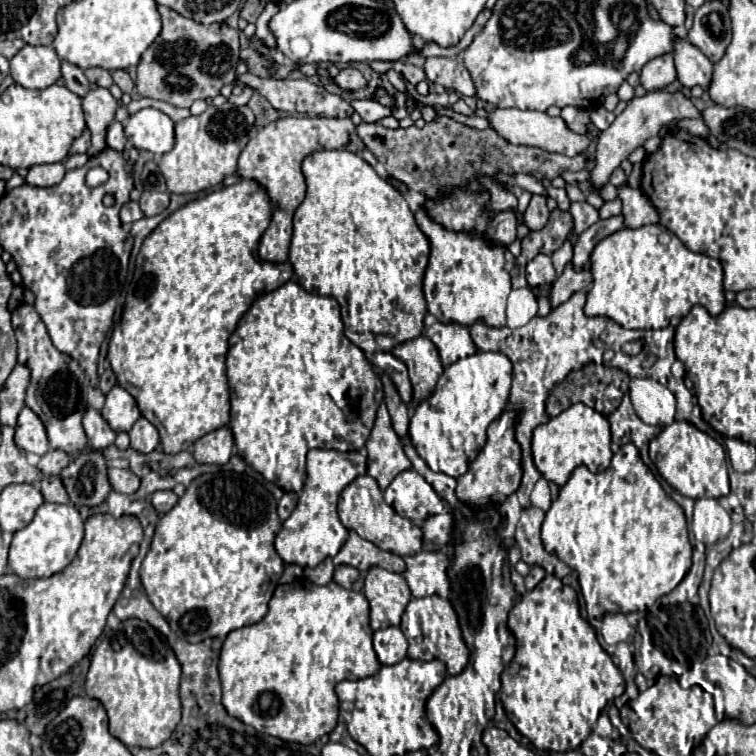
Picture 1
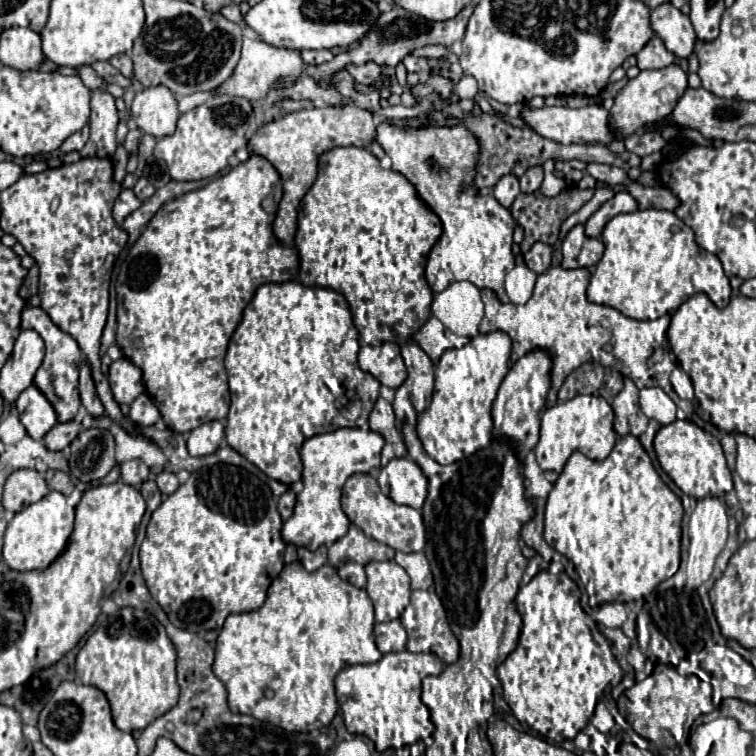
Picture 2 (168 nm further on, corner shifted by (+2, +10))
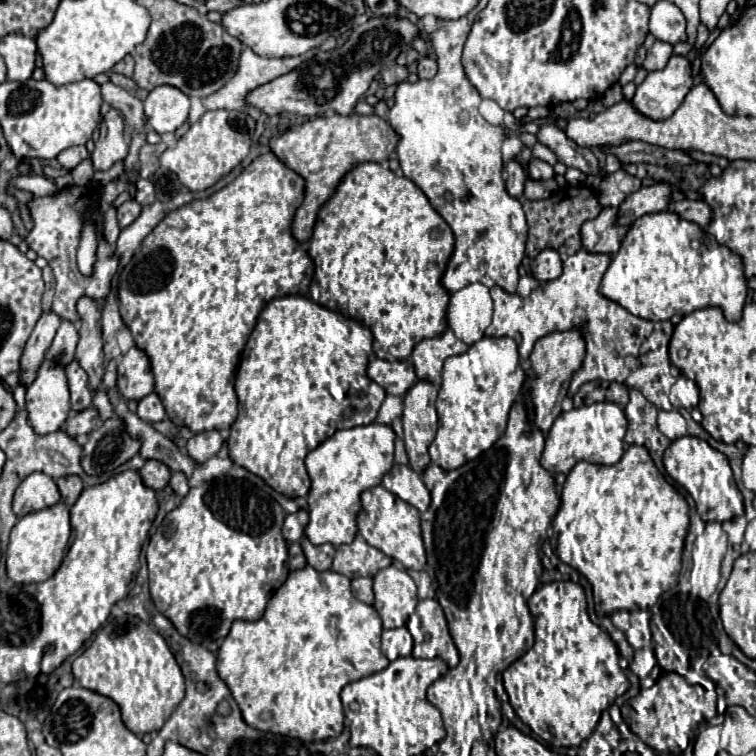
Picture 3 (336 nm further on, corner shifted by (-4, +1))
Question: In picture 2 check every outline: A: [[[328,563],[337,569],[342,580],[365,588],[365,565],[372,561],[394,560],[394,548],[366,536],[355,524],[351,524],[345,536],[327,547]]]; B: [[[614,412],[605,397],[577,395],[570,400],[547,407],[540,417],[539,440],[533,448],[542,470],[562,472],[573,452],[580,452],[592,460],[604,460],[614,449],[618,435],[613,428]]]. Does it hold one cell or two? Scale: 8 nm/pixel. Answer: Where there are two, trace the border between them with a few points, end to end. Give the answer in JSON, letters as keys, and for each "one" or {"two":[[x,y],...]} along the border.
{"A":{"two":[[364,565],[353,560],[347,560],[337,569]]},"B":"one"}

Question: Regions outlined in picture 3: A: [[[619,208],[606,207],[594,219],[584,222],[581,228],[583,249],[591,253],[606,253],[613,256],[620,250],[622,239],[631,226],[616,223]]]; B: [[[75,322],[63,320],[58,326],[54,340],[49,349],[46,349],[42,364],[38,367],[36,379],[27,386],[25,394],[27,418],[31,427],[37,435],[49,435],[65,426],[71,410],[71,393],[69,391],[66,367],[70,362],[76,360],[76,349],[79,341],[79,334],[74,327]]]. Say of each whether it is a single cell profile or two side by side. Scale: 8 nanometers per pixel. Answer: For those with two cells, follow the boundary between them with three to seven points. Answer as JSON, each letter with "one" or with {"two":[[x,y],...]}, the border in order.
{"A":"one","B":"one"}

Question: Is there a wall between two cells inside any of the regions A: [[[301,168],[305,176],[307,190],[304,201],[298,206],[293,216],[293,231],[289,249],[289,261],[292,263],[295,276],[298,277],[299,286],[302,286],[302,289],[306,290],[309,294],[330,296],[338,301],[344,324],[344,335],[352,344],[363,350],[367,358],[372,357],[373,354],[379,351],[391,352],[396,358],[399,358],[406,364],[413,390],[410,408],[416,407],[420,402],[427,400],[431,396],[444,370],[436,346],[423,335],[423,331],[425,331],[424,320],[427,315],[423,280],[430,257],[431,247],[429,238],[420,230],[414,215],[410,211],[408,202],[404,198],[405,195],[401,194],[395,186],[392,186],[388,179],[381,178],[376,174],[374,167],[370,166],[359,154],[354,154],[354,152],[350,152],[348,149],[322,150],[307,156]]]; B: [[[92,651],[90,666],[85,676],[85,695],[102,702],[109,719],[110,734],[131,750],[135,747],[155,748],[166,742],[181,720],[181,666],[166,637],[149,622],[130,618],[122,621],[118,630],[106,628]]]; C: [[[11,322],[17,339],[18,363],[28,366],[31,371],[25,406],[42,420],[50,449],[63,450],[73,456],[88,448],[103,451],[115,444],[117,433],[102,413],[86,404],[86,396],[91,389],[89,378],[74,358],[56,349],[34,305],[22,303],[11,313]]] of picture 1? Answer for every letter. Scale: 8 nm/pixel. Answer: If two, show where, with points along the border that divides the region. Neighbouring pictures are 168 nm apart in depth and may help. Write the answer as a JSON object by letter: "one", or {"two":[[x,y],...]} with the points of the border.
{"A":{"two":[[422,335],[420,334],[399,343],[391,352]]},"B":"one","C":{"two":[[87,406],[82,413],[81,423],[89,447]]}}

